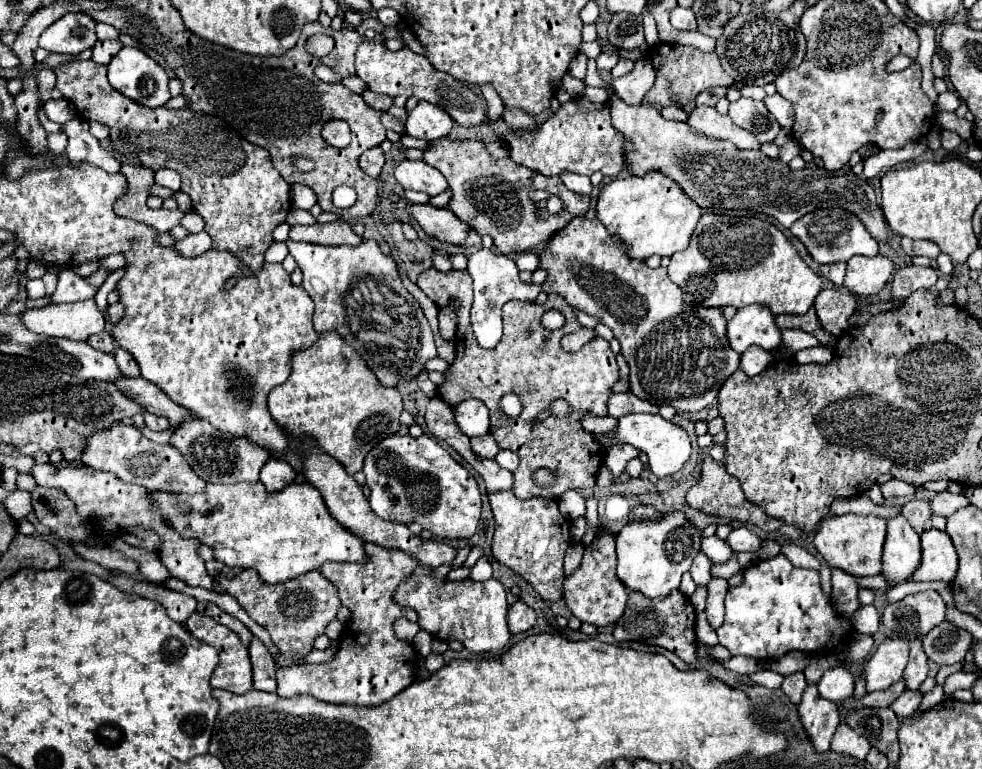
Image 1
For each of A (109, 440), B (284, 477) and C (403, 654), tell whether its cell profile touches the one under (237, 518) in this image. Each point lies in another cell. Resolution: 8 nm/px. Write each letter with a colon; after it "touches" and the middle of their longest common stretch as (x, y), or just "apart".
A: touches (179, 494)
B: touches (274, 491)
C: touches (348, 562)

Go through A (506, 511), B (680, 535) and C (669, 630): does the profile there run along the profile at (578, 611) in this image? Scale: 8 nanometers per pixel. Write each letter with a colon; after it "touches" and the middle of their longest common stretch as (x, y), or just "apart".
A: touches (562, 586)
B: touches (616, 564)
C: touches (625, 607)

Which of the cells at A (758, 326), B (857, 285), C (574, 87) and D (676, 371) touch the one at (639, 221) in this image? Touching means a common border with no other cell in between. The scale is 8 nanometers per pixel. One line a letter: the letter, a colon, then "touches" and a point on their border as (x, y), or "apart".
A: apart
B: apart
C: apart
D: touches (620, 239)

